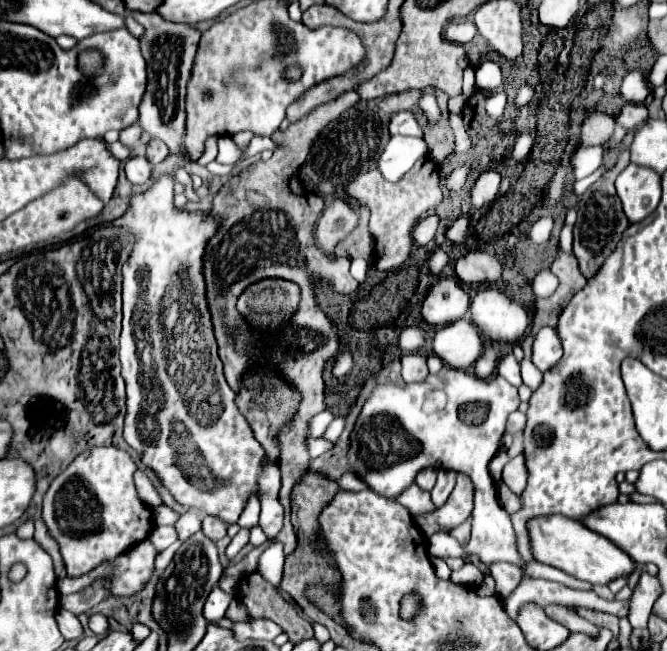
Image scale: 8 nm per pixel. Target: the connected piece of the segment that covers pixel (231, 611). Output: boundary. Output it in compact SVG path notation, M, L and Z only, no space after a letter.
M234 598L232 602L230 602L230 606L228 606L228 612L226 612L226 616L228 618L232 618L234 622L238 622L238 620L248 620L250 618L250 614L248 614L248 610Z

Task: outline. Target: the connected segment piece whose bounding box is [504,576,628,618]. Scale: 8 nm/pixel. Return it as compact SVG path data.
M530 576L522 578L522 584L504 600L506 612L510 618L516 618L518 608L526 602L536 602L540 606L546 604L566 604L566 606L588 606L602 612L610 612L614 616L626 616L628 614L628 600L626 602L608 602L596 596L596 592L582 592L574 588L566 588L564 584L550 582L550 580L534 580Z

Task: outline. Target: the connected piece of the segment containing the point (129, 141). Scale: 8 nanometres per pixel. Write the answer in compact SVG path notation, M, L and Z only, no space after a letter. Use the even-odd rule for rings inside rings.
M132 124L130 128L120 132L120 142L126 144L128 148L134 148L134 144L140 140L140 136L142 136L142 128L138 124Z

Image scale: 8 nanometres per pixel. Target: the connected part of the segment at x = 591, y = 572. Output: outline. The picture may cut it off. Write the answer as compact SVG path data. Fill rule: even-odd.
M562 514L540 516L528 524L528 530L532 540L532 552L538 562L560 568L578 580L590 582L592 586L608 586L612 580L622 576L628 578L636 570L634 560L624 550L618 550L616 544L612 544L602 534L592 532L582 522L570 520Z

